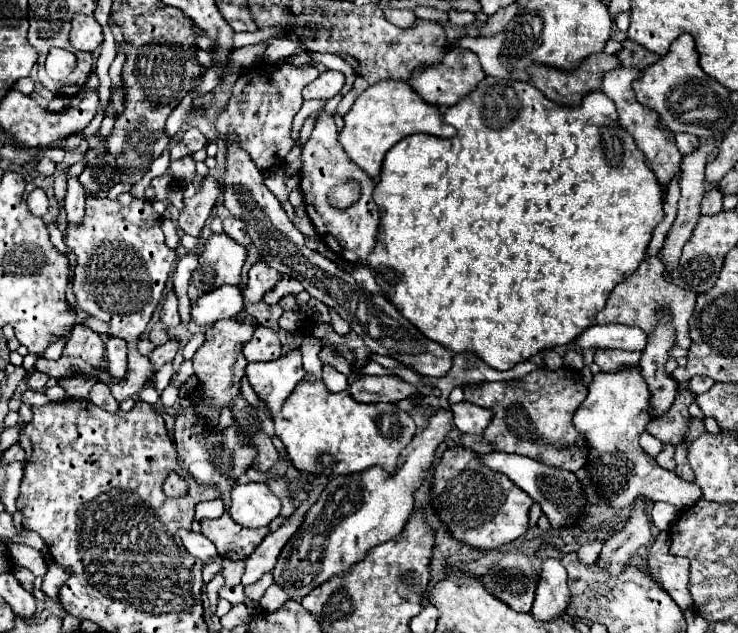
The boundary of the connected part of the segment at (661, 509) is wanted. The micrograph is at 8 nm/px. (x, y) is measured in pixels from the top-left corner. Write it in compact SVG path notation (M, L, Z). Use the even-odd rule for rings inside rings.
M655 503L653 511L651 511L651 519L657 525L657 529L665 531L673 525L673 521L677 519L679 509L675 505L667 505L667 503Z

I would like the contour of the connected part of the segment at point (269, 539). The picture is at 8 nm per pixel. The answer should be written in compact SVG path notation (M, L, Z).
M305 501L277 531L269 533L259 547L255 547L255 551L245 559L245 573L243 573L243 585L251 585L255 583L263 573L273 571L277 555L281 553L283 545L291 539L291 535L299 529L299 525L303 523L305 511L309 507L309 501Z

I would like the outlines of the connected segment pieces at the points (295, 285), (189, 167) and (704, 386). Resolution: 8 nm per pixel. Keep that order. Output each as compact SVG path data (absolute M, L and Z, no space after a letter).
M283 275L281 281L279 281L269 293L265 293L263 301L265 301L267 305L275 305L281 297L285 297L285 295L297 295L297 293L301 293L301 291L303 291L303 285L301 285L297 279L289 277L289 275Z
M185 155L185 157L177 159L177 161L171 161L171 163L169 163L169 169L171 169L171 173L173 173L175 185L179 185L179 187L191 183L193 177L195 177L195 161L193 161L193 157L189 157L189 155Z
M693 377L693 379L689 379L689 381L687 381L687 389L695 391L695 395L699 395L699 393L707 391L713 383L715 383L715 381L713 381L713 379L709 379L709 377Z

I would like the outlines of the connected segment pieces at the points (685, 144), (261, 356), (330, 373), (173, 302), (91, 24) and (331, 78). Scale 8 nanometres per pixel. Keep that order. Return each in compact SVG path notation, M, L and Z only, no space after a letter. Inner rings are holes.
M675 133L675 143L677 143L677 149L687 155L689 151L697 149L699 143L697 143L697 137L695 135L687 135L687 133Z
M257 327L251 341L243 345L243 355L251 361L273 361L281 357L281 341L277 331L269 327Z
M329 365L323 367L323 383L325 383L325 387L327 387L329 391L343 391L343 389L349 387L347 377L345 377L343 373L339 373L337 369L329 367Z
M169 293L163 307L161 307L161 317L159 321L167 325L167 329L175 329L179 325L179 313L177 313L177 297L175 293Z
M75 15L71 21L71 45L79 51L93 51L103 41L103 29L95 21L95 17L89 15Z
M323 71L303 89L303 99L331 99L345 85L345 75L339 71Z

